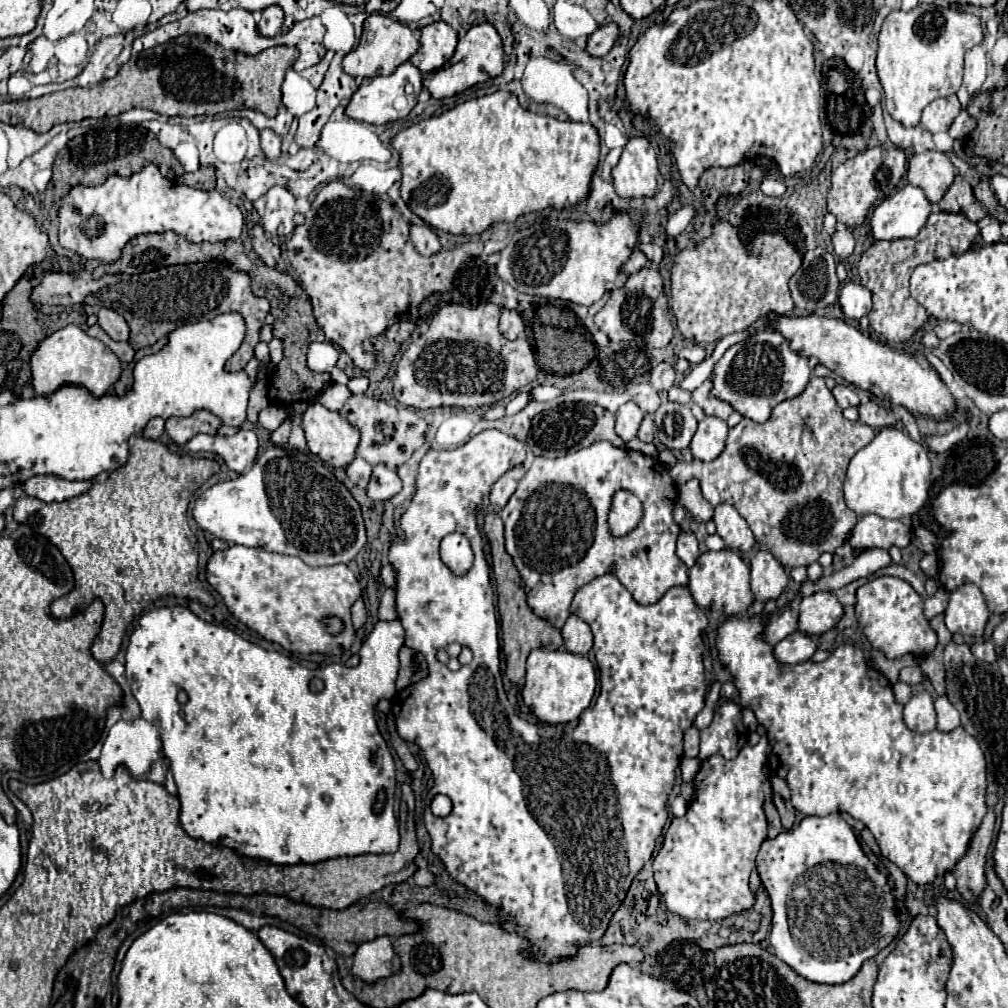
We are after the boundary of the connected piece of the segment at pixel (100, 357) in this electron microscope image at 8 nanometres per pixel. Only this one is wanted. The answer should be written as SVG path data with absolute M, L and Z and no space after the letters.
M67 325L59 331L55 331L53 335L45 337L35 347L35 351L31 353L31 359L29 359L29 369L31 369L31 387L33 387L35 395L49 395L65 383L75 383L75 385L85 385L95 397L101 397L119 379L121 361L99 339L89 337L77 325Z

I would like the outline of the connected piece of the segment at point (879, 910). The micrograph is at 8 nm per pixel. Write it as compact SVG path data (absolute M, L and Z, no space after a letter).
M839 813L805 817L797 827L781 831L775 839L767 839L757 855L757 873L773 907L771 947L779 959L783 959L807 981L827 985L849 981L859 971L863 961L875 957L897 937L907 921L907 913L897 909L887 875L881 873L863 853L851 825L847 825Z

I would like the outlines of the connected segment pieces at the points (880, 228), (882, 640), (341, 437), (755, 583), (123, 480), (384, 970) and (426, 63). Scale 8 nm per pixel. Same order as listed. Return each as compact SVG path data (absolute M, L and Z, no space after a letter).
M907 183L875 207L871 217L873 237L885 241L917 237L931 211L933 207L925 193Z
M877 577L859 587L855 615L871 645L881 649L889 659L897 659L907 653L923 657L937 645L937 633L929 627L929 621L923 615L923 599L907 581L899 577Z
M319 401L303 413L301 427L309 451L333 467L347 467L357 451L359 433L337 411L325 409Z
M761 549L751 561L751 591L757 601L767 603L769 599L779 599L785 591L789 577L781 563L765 549Z
M141 435L129 439L131 455L123 469L111 473L103 481L95 481L93 487L65 503L43 503L41 499L23 495L13 507L17 523L29 525L39 535L45 535L53 545L59 547L63 557L75 575L75 589L67 597L51 603L51 613L57 619L69 619L83 611L93 599L101 599L105 605L105 619L99 635L93 641L93 657L99 663L111 663L119 653L121 639L127 625L153 601L175 595L199 601L205 607L213 607L215 599L207 593L197 579L197 539L187 523L187 507L193 493L219 471L219 463L213 459L197 459L189 455L171 453L161 441L149 441Z
M379 937L359 945L359 949L353 955L351 973L361 977L367 983L373 983L381 977L399 973L399 969L401 969L401 963L393 951L389 937Z
M437 21L421 29L419 43L421 47L411 57L411 63L421 73L431 73L441 69L453 57L457 47L457 31L451 25Z

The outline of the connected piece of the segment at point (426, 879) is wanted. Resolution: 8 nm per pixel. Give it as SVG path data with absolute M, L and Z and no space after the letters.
M418 855L415 858L415 864L417 865L417 871L415 872L413 878L417 885L433 885L435 877L433 873L428 869L428 862L423 857L423 855Z

